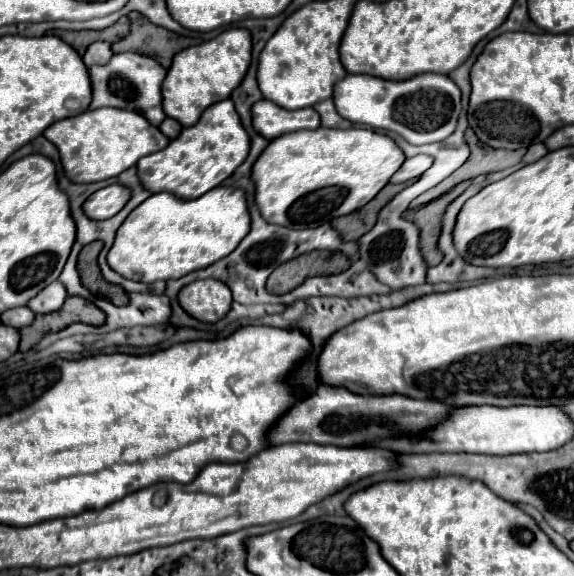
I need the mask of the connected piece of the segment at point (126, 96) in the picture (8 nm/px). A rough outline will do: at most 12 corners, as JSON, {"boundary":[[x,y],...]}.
{"boundary":[[113,54],[89,68],[89,108],[113,106],[159,126],[167,70]]}

